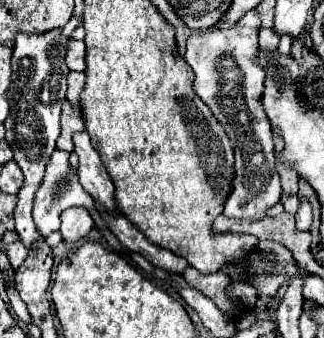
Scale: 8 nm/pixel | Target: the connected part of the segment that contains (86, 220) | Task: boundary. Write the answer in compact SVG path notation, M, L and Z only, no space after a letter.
M71 207L71 209L65 209L65 213L61 213L59 233L65 243L75 243L83 239L85 235L89 235L91 227L93 227L93 219L89 211L83 207Z

